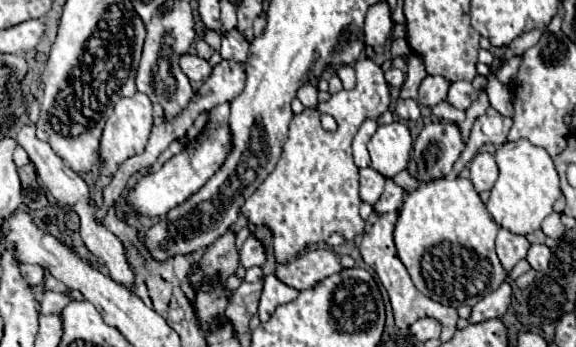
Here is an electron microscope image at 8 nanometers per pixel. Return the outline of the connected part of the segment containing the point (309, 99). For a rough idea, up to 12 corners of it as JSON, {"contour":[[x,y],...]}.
{"contour":[[303,85],[297,99],[307,109],[317,109],[315,85]]}

